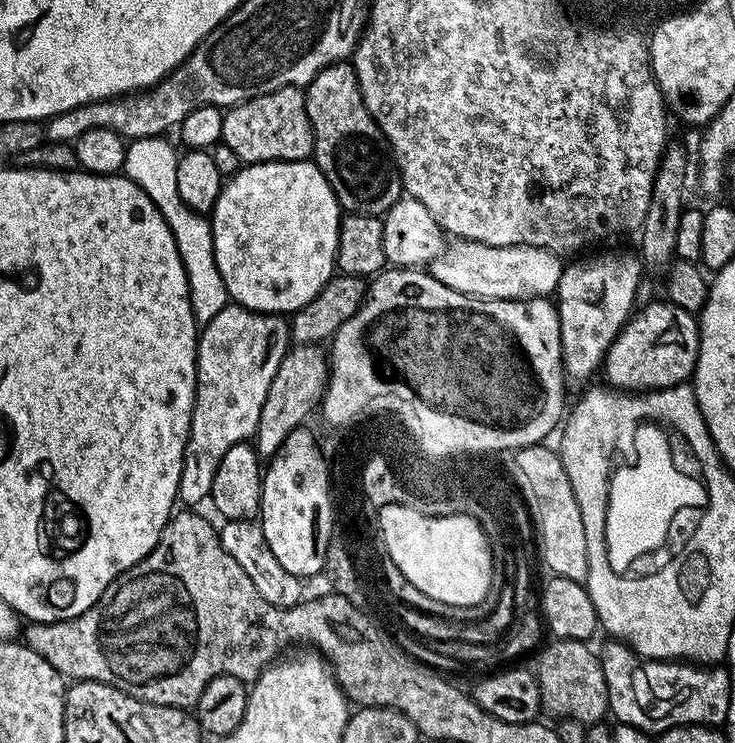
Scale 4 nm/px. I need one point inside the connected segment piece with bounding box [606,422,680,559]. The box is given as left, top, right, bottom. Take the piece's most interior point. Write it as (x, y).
(646, 495)

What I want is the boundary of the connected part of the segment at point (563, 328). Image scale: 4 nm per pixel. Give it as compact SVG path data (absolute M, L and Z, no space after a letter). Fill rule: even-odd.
M639 255L632 256L592 256L589 260L576 260L573 264L570 262L564 264L564 273L560 276L560 281L554 293L556 311L560 313L560 333L562 334L562 362L564 363L564 375L569 381L572 380L588 380L592 375L597 375L598 369L604 361L604 355L608 352L614 338L624 329L624 325L628 323L633 315L634 307L632 303L636 300L636 291L640 288L640 268L642 269L642 261Z

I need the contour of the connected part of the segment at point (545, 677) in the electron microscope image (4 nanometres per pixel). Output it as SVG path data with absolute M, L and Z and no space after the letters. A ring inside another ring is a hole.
M556 638L551 642L553 644L541 654L540 661L534 664L543 711L557 712L557 717L576 720L585 726L601 723L609 711L605 700L608 695L606 674L602 674L599 655L595 651L591 652L583 640ZM572 696L576 696L576 704L572 701ZM588 696L596 696L592 705L588 705Z

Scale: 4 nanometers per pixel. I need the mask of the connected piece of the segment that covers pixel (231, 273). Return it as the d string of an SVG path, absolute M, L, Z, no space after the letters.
M296 159L244 164L223 181L210 213L218 274L222 274L229 297L252 312L291 314L305 308L337 271L336 251L342 215L340 201L319 163Z

